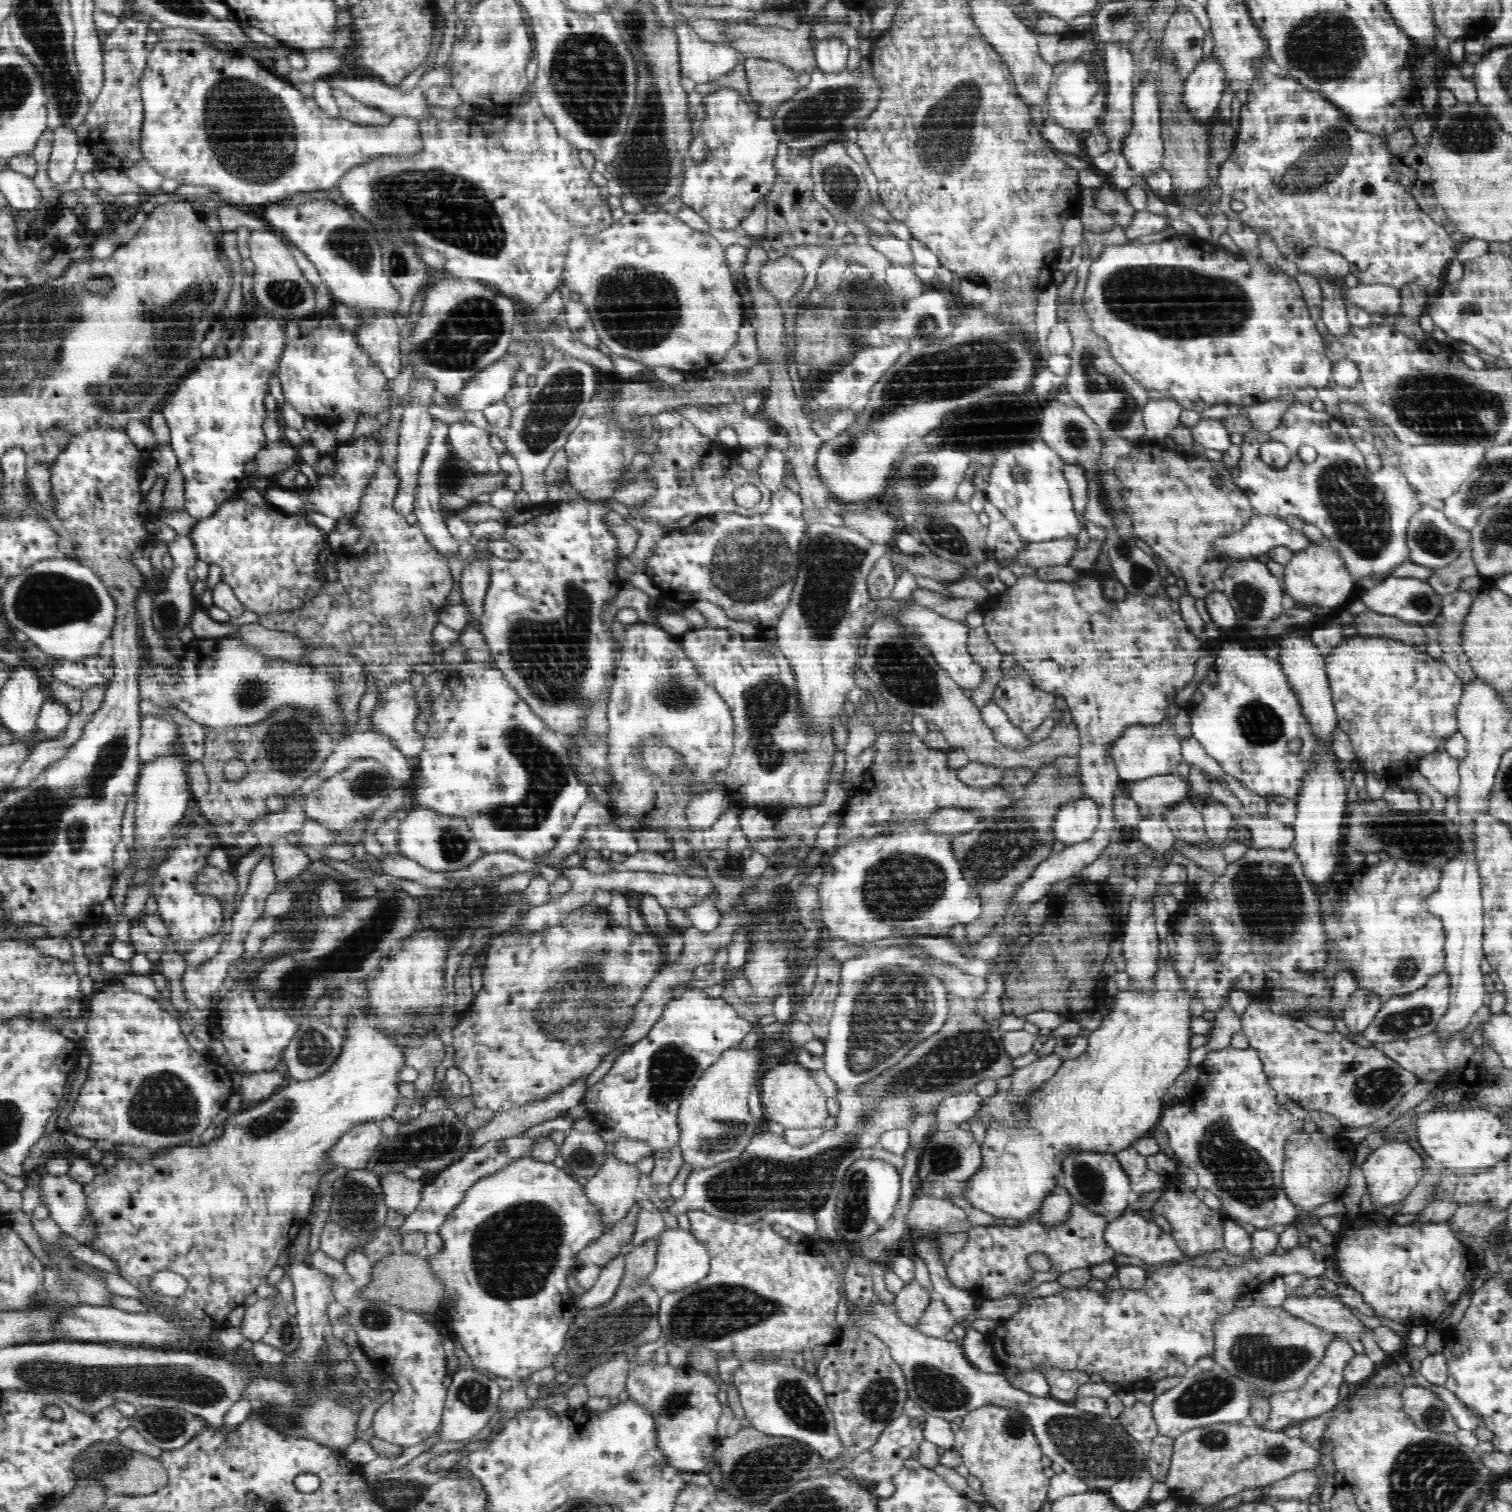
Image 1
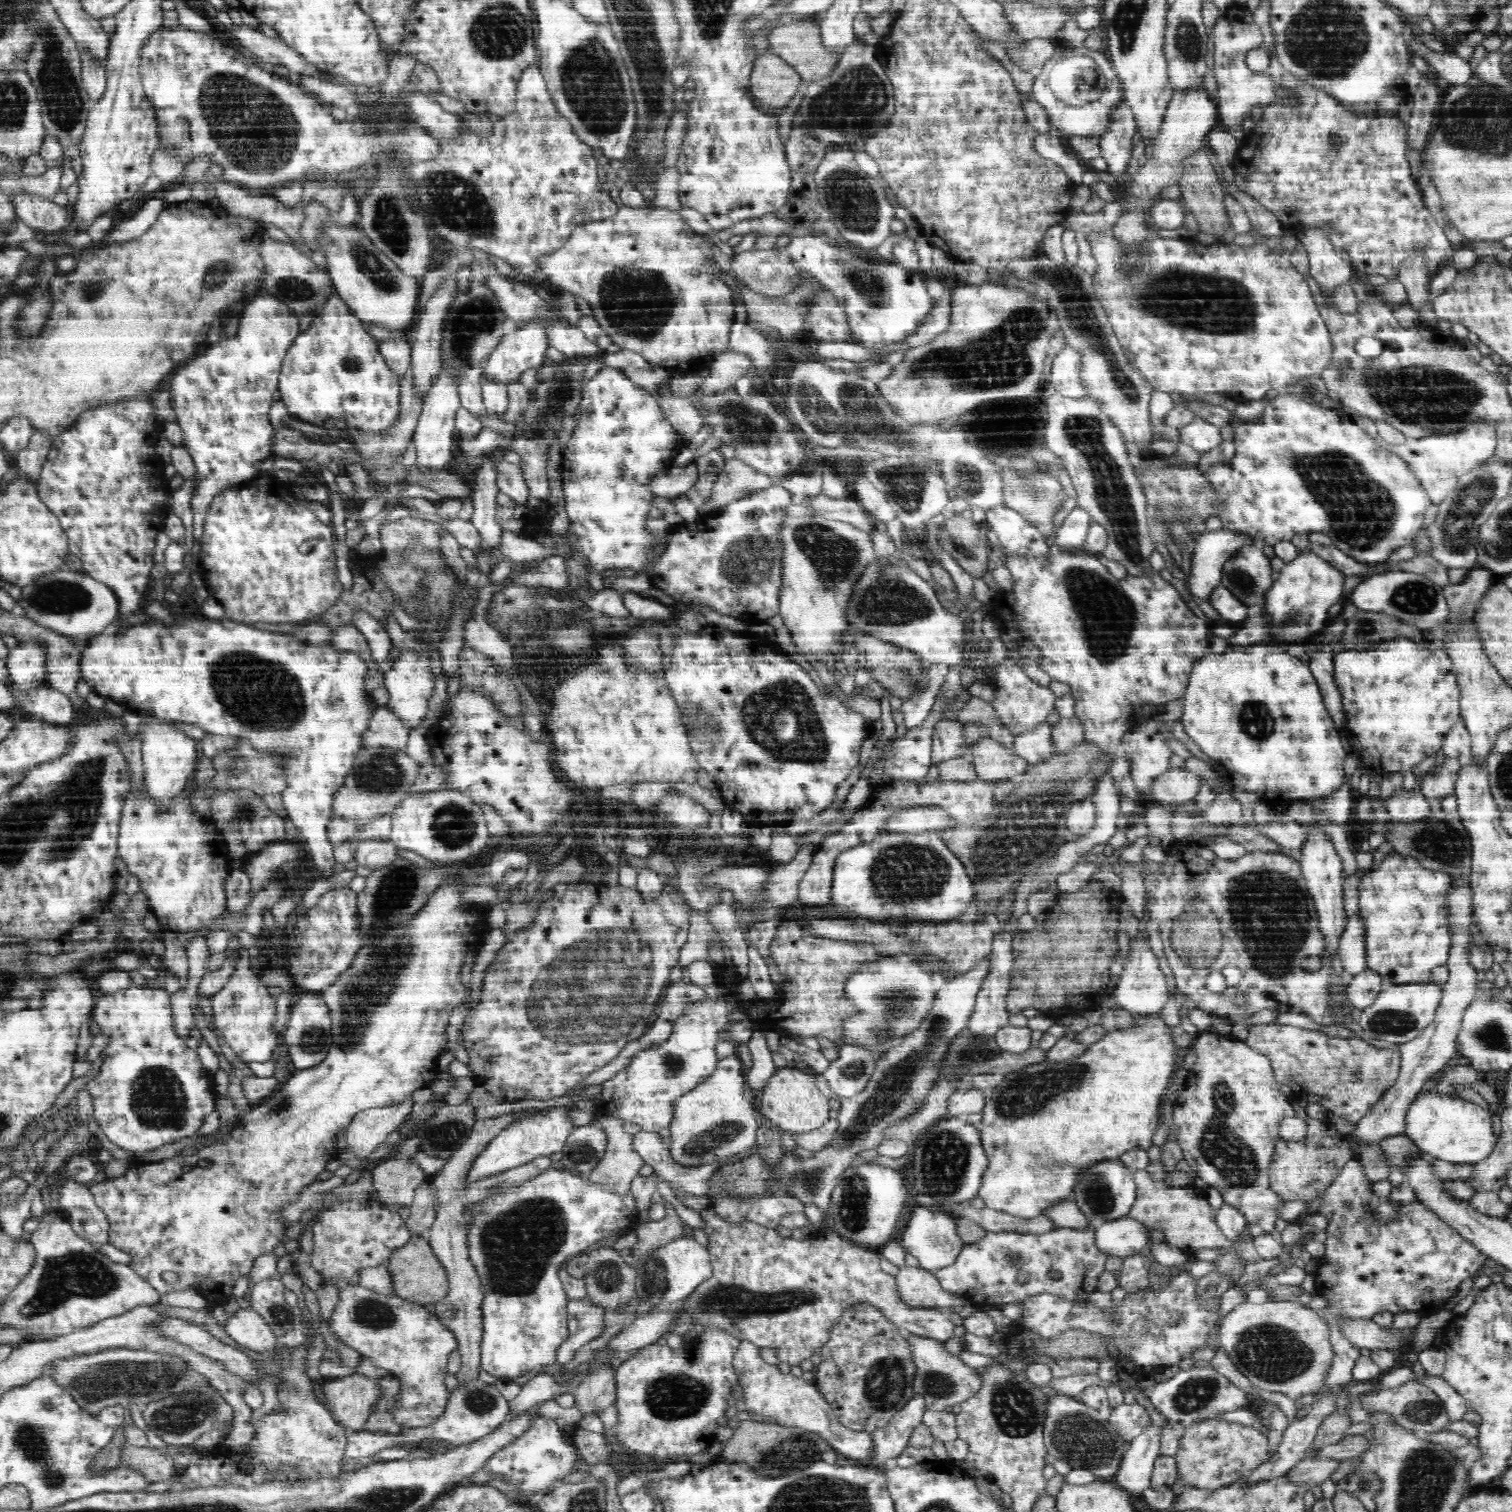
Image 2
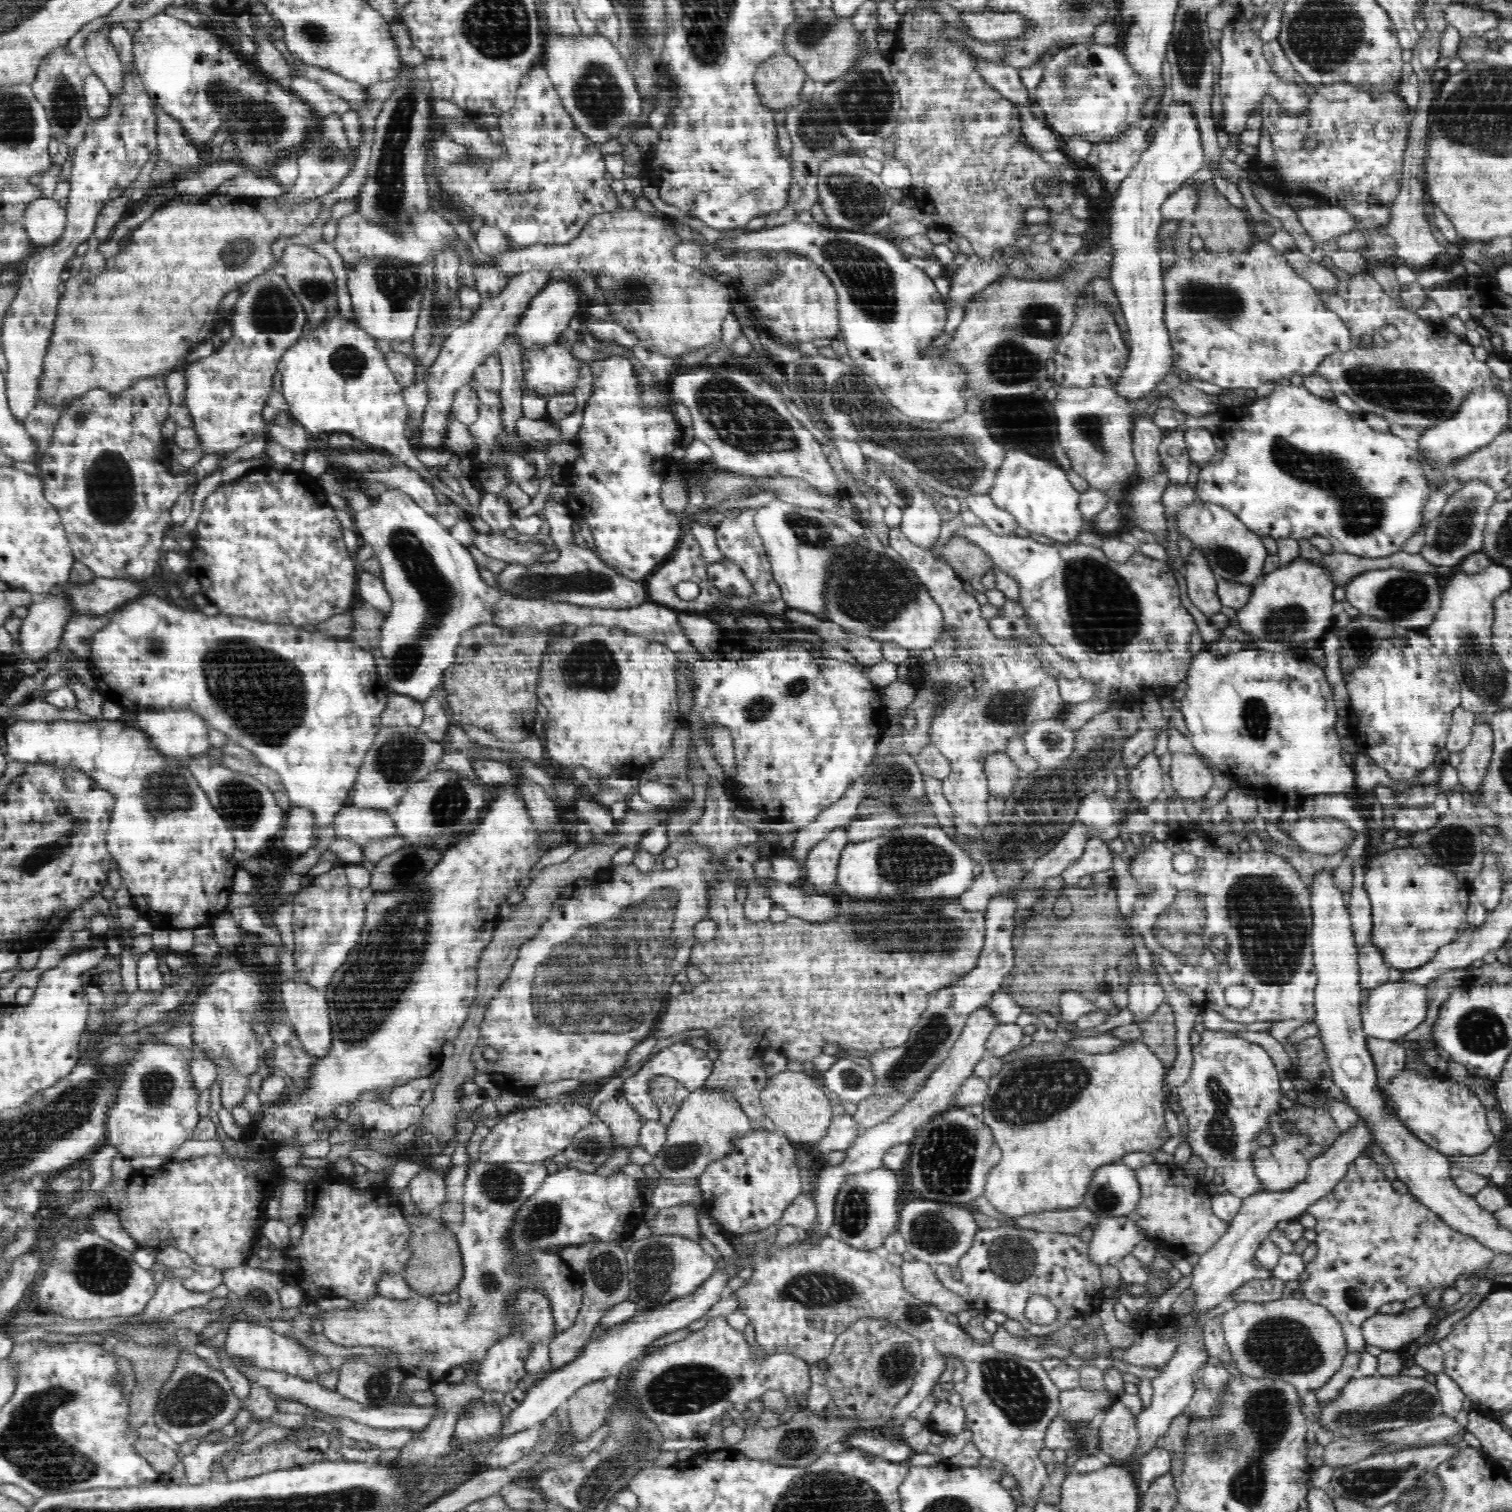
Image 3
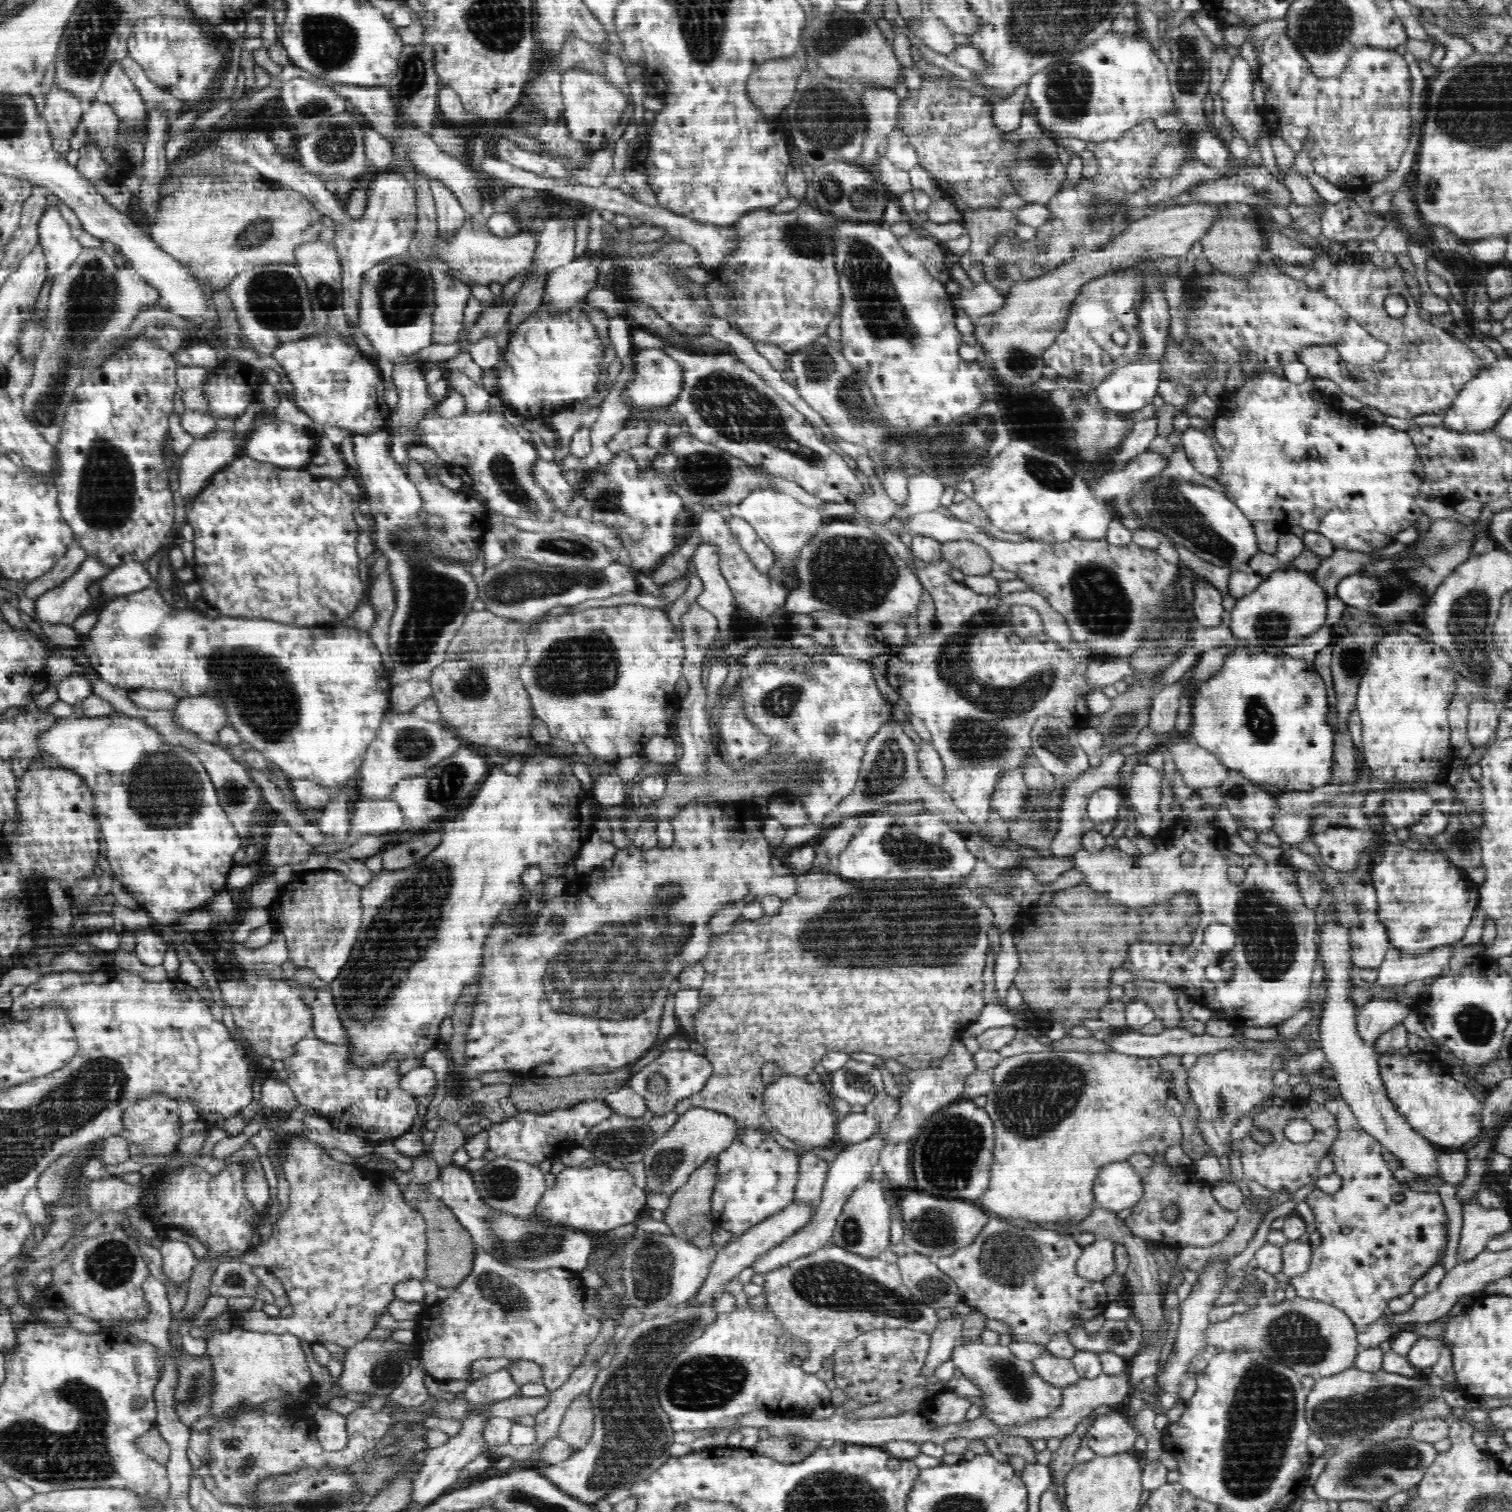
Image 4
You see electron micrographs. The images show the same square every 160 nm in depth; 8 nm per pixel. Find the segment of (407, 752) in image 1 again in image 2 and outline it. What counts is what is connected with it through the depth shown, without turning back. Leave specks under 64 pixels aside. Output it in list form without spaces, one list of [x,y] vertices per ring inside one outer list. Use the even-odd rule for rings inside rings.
[[[402,650],[402,656],[397,658],[394,668],[384,675],[382,689],[387,691],[389,700],[387,708],[393,710],[394,716],[398,716],[405,724],[409,724],[411,730],[416,730],[418,724],[426,716],[428,700],[434,692],[434,675],[430,672],[430,656],[420,656],[411,650]]]

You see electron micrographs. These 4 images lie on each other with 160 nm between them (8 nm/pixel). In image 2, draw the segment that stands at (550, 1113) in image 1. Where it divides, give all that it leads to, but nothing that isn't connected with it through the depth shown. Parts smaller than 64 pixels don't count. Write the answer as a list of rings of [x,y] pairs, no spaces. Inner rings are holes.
[[[526,1110],[526,1112],[504,1114],[496,1118],[478,1120],[473,1126],[468,1140],[452,1153],[443,1168],[438,1171],[430,1183],[435,1190],[437,1198],[436,1218],[428,1231],[429,1245],[434,1250],[434,1255],[445,1267],[449,1279],[449,1291],[447,1295],[435,1303],[435,1315],[445,1324],[447,1329],[452,1329],[457,1337],[457,1351],[461,1356],[461,1369],[454,1375],[459,1387],[464,1381],[478,1379],[481,1368],[481,1346],[483,1328],[483,1314],[480,1305],[483,1299],[483,1290],[475,1271],[474,1265],[469,1260],[467,1247],[467,1224],[465,1219],[466,1186],[465,1180],[476,1157],[486,1148],[486,1145],[498,1136],[506,1126],[510,1126],[529,1117],[534,1117],[539,1110]]]

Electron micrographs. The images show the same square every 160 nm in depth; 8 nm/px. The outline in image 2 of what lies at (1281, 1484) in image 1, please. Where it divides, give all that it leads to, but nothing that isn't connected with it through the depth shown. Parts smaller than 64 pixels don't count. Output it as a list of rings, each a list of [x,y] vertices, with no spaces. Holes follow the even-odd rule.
[[[1326,1458],[1303,1459],[1290,1471],[1294,1485],[1306,1485],[1308,1489],[1320,1487],[1338,1469],[1340,1462]]]

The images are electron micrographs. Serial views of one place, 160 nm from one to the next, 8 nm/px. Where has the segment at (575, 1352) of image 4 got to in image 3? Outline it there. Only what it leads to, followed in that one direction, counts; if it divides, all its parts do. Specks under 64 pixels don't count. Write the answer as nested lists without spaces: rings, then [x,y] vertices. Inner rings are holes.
[[[480,1160],[468,1168],[468,1176],[464,1180],[463,1190],[463,1222],[455,1229],[455,1237],[462,1252],[463,1277],[457,1286],[458,1300],[450,1304],[432,1302],[429,1297],[411,1296],[406,1300],[392,1300],[378,1294],[364,1303],[352,1301],[353,1308],[342,1310],[332,1309],[321,1315],[297,1314],[291,1321],[294,1328],[310,1332],[310,1323],[316,1318],[321,1320],[323,1333],[334,1343],[340,1346],[374,1346],[376,1350],[388,1350],[396,1354],[399,1367],[406,1376],[416,1376],[420,1380],[430,1383],[444,1381],[452,1368],[462,1366],[470,1361],[480,1362],[485,1358],[489,1348],[497,1343],[498,1339],[512,1335],[517,1328],[517,1309],[513,1308],[516,1295],[522,1291],[538,1289],[546,1293],[552,1307],[552,1317],[558,1332],[569,1329],[578,1316],[583,1299],[583,1275],[574,1271],[564,1262],[557,1252],[533,1251],[529,1256],[533,1258],[530,1264],[521,1264],[520,1255],[509,1247],[507,1234],[512,1228],[516,1211],[539,1188],[546,1178],[546,1164],[543,1161],[533,1163],[508,1162],[490,1163]]]

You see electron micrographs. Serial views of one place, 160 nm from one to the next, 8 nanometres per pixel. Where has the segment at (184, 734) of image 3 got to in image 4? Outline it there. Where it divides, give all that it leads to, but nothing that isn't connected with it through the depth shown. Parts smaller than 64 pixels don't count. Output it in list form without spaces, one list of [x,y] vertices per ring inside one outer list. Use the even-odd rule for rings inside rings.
[[[213,693],[202,696],[188,696],[179,699],[173,708],[175,724],[188,732],[193,732],[204,742],[215,743],[218,731],[227,725],[225,705]]]

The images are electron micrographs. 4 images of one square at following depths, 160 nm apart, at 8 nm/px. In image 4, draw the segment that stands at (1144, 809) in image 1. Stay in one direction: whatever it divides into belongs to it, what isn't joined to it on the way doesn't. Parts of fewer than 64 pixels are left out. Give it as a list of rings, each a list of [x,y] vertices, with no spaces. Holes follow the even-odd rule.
[[[1189,734],[1170,745],[1167,752],[1182,773],[1184,784],[1193,791],[1220,786],[1230,772],[1211,752],[1198,746]]]

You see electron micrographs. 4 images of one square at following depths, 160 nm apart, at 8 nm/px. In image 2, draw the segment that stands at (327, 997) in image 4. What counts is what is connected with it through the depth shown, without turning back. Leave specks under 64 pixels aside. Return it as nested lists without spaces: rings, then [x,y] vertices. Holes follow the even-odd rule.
[[[296,990],[293,1003],[288,1030],[284,1033],[284,1044],[288,1046],[289,1067],[292,1071],[300,1071],[320,1064],[328,1055],[333,1042],[331,1017],[323,998],[318,998],[312,992]]]

